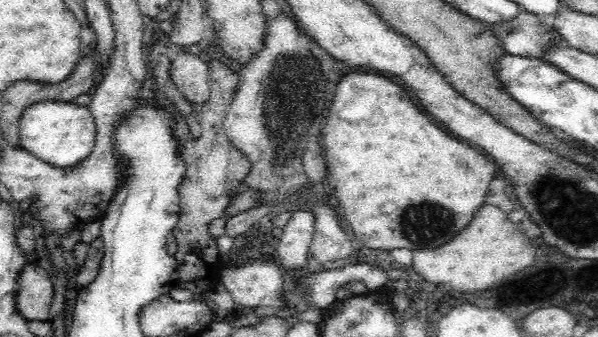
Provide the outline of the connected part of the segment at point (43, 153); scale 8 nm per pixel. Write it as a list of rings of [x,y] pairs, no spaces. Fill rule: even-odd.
[[[41,101],[27,106],[21,115],[16,146],[51,166],[67,168],[67,166],[75,166],[91,152],[96,134],[97,125],[87,105],[77,105],[72,101]]]

